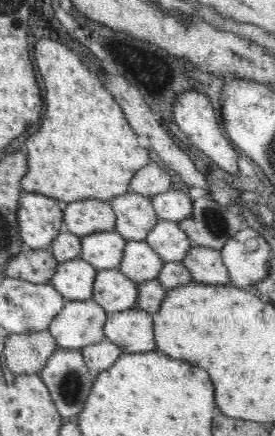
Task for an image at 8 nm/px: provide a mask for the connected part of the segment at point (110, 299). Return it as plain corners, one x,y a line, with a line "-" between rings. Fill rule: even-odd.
96,270
92,299
108,314
125,311
136,305
136,282
117,270

